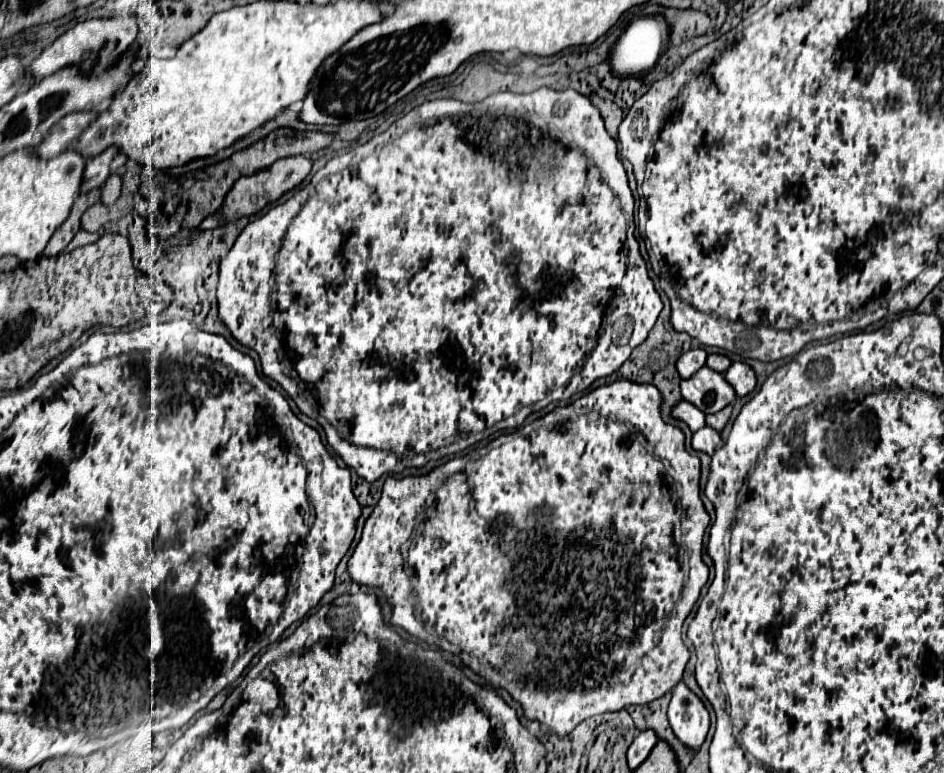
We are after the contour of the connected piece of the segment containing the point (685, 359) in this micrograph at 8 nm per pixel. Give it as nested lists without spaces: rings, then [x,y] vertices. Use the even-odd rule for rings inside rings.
[[[693,348],[693,350],[685,352],[685,354],[681,354],[677,358],[677,364],[675,364],[677,372],[681,374],[681,380],[691,378],[699,368],[703,368],[705,366],[705,358],[707,358],[707,352],[701,350],[701,348]]]

